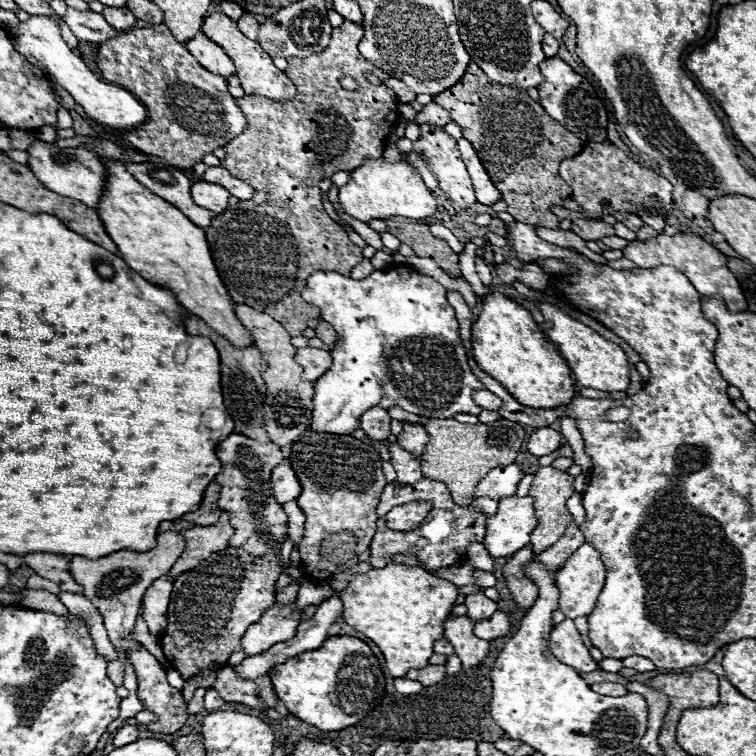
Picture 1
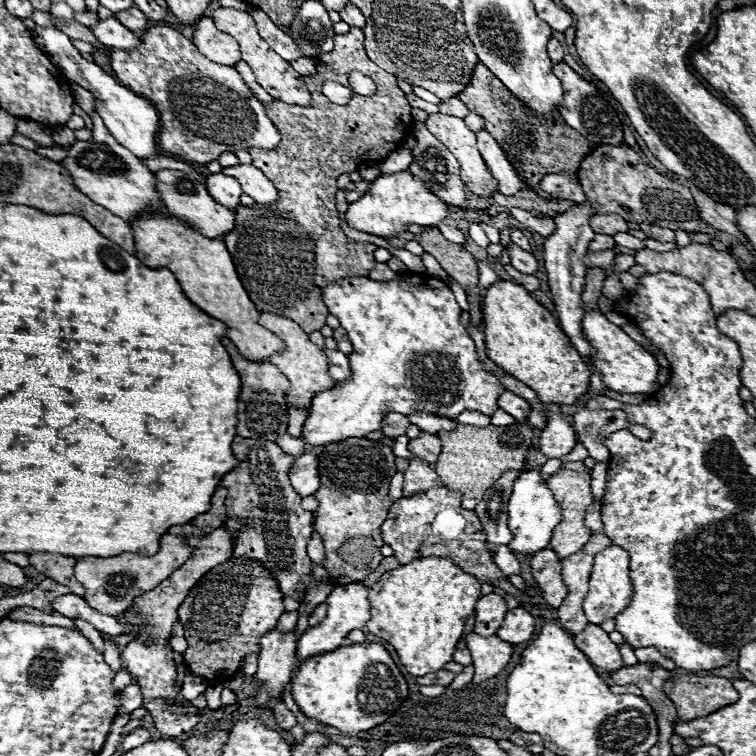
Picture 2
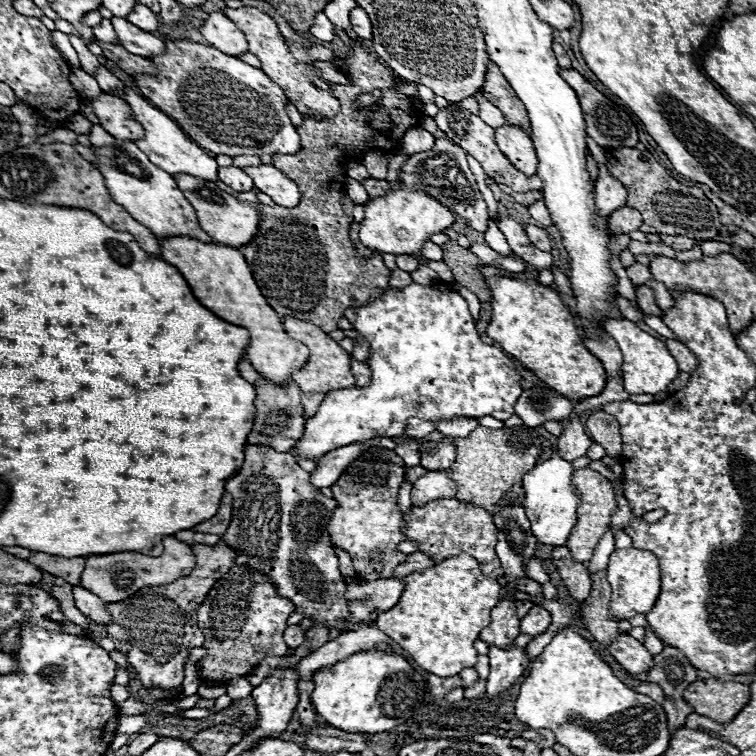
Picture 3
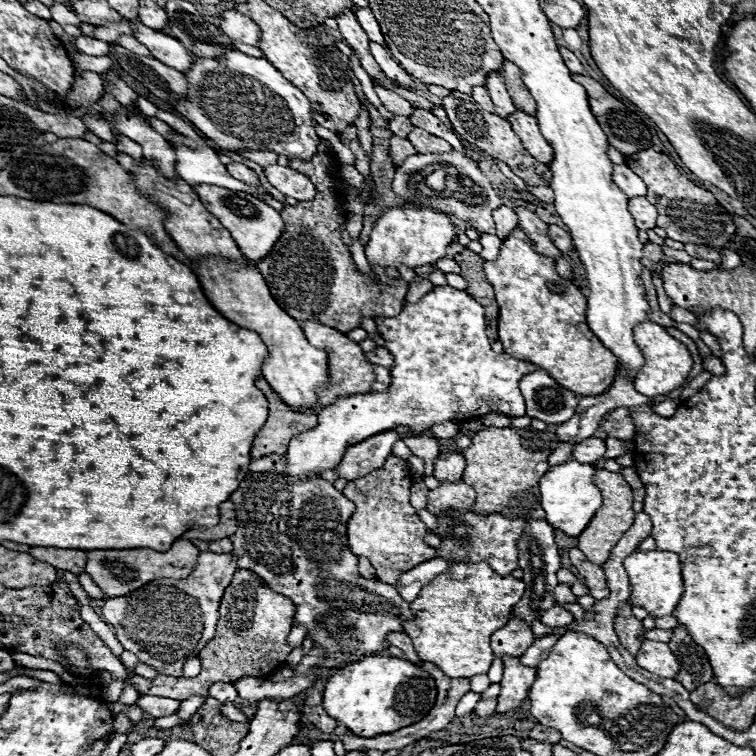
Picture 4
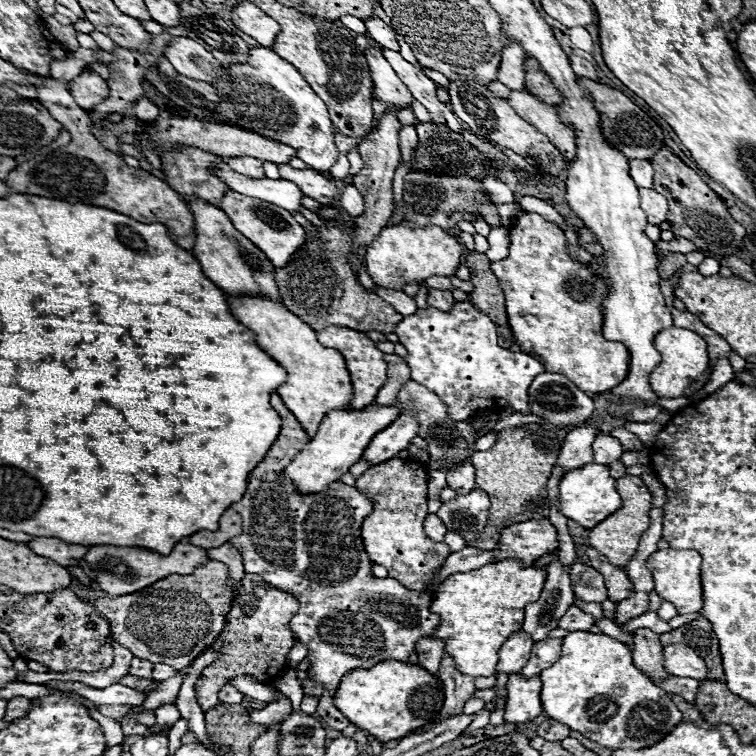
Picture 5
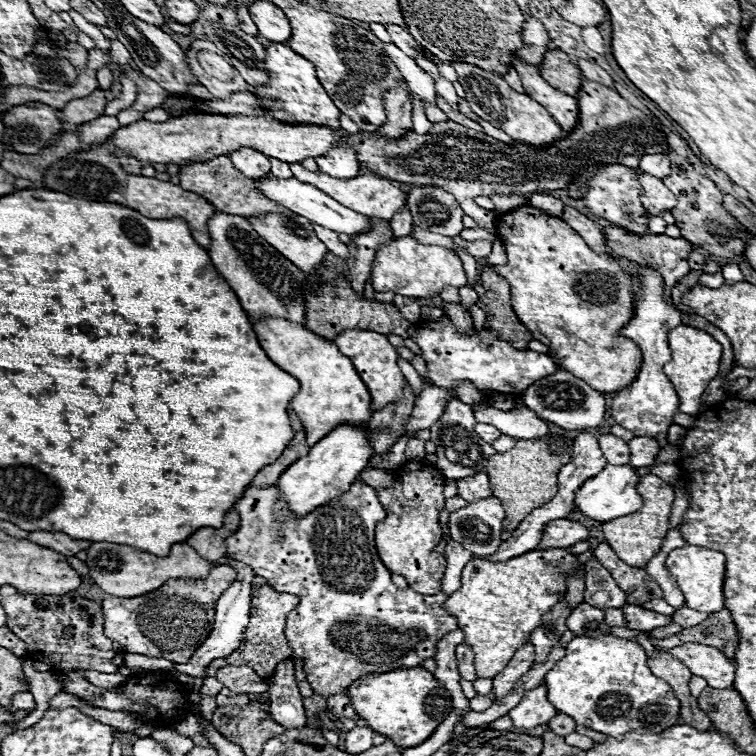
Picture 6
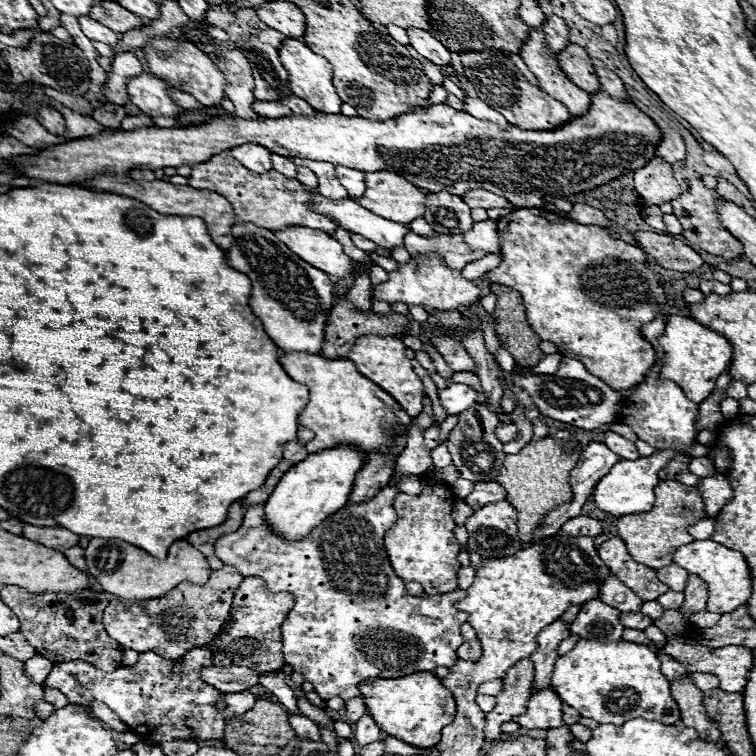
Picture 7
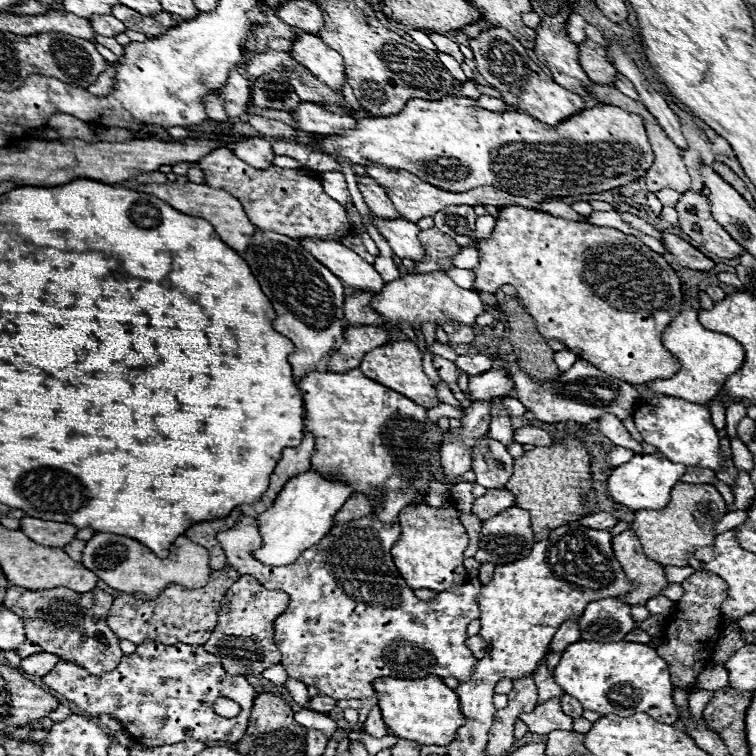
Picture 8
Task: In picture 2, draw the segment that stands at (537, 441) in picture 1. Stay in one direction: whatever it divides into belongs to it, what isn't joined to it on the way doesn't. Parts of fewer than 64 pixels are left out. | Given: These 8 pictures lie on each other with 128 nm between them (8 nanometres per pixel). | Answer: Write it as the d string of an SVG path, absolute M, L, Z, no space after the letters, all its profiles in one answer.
M552 402L548 404L548 410L550 410L550 422L542 430L540 450L548 458L562 458L574 450L574 446L578 444L578 436L570 416L562 412L560 404Z

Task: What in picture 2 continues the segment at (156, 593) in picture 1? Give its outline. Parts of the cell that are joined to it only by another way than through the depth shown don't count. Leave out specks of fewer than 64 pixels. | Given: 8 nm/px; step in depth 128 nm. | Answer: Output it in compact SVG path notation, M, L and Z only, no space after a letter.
M174 626L174 634L170 638L170 644L172 648L176 648L176 652L184 652L188 648L188 642L184 640L184 634L182 634L182 626Z

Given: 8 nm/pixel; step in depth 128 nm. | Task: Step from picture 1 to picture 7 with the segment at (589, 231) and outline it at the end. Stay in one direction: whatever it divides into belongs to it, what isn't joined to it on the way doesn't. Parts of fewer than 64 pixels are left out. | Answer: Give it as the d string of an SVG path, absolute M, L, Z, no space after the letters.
M654 158L634 172L634 188L646 204L664 204L676 200L680 186L674 178L674 166L664 158Z

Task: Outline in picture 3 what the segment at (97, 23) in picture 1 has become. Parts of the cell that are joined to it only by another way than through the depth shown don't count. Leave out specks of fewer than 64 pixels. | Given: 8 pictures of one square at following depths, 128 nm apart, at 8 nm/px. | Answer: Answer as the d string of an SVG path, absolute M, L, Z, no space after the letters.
M114 16L112 26L114 26L122 46L132 54L158 56L158 54L166 52L166 42L160 36L154 36L152 32L144 32L140 28L136 28L134 24L130 24L128 20L116 20L116 16Z

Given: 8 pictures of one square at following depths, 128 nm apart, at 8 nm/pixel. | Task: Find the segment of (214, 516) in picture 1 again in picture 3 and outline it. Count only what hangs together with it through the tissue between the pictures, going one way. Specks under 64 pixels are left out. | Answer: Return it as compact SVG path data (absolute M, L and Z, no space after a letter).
M224 494L218 514L214 518L210 518L210 520L204 520L204 522L196 524L194 530L196 532L216 532L218 536L222 536L228 530L230 520L232 520L232 496Z

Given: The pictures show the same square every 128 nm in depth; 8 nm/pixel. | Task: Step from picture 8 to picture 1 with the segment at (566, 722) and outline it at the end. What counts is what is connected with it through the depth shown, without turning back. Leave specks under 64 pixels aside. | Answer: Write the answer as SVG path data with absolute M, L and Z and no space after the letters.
M452 616L452 620L448 620L448 636L446 640L452 642L456 654L462 660L462 666L468 668L478 668L490 654L492 654L492 646L488 640L478 638L474 632L474 622L468 616Z

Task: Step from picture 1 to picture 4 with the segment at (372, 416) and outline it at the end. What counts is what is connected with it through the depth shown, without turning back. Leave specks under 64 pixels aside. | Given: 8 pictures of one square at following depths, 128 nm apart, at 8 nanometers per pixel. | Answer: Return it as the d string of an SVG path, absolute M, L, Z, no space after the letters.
M448 422L448 424L436 424L432 428L428 428L430 434L434 434L436 438L444 438L444 440L452 440L454 436L460 434L460 426L456 426L454 422Z

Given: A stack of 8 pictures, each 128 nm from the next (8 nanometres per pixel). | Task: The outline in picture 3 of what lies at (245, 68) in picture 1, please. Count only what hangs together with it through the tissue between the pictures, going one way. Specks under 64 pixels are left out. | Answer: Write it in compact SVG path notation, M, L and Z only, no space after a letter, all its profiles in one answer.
M252 6L224 8L224 14L232 20L236 20L240 30L246 32L246 38L250 44L248 50L260 58L262 70L268 72L268 76L272 76L272 80L276 80L276 84L280 84L280 88L284 88L284 92L292 100L292 106L296 106L296 110L300 114L304 114L308 118L316 118L316 120L330 120L332 116L336 116L340 112L340 100L332 96L332 84L328 80L320 78L312 64L298 62L292 56L276 20L272 20L268 14L264 14L262 10L252 8Z

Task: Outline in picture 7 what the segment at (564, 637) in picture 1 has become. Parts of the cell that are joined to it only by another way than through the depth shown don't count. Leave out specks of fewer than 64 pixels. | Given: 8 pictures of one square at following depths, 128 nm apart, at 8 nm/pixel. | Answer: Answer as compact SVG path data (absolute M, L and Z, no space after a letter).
M672 638L666 646L664 652L672 656L676 662L684 664L688 672L712 672L720 678L720 688L726 692L742 692L746 686L746 678L750 670L754 668L754 650L752 648L742 648L742 646L722 646L722 648L706 648L696 644L692 638Z

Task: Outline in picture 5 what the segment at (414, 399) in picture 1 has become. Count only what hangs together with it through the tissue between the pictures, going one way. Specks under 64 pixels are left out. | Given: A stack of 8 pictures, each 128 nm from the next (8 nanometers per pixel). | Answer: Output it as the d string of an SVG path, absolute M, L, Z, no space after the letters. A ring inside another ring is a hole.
M456 302L452 312L440 312L436 308L418 310L412 316L406 316L398 328L396 336L400 344L408 350L408 366L412 370L412 380L424 384L432 392L436 392L450 408L450 416L454 420L468 420L478 410L490 410L490 412L502 412L504 408L514 408L522 414L528 414L528 388L532 380L546 372L544 364L532 358L530 354L516 354L512 350L506 350L498 344L498 332L496 324L478 312L470 302ZM368 406L364 410L352 410L352 412L330 412L324 418L324 424L320 424L320 432L318 436L314 436L300 454L296 454L296 458L292 460L292 464L288 464L288 468L284 468L284 476L290 478L296 486L296 490L302 496L308 494L318 494L330 488L332 482L338 482L340 476L344 476L350 466L354 466L366 446L370 444L370 440L382 432L386 426L390 426L396 418L398 418L400 410L392 408L392 406Z

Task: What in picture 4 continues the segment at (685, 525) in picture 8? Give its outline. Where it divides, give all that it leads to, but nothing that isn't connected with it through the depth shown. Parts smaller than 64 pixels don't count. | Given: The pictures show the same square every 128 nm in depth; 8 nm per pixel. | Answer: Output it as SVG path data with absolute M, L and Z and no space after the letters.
M598 470L596 472L596 484L600 484L600 488L604 492L604 508L600 508L600 512L596 512L596 516L592 518L588 528L578 536L578 548L590 560L594 560L596 564L602 566L606 560L610 560L610 552L618 544L618 540L624 536L624 532L634 524L636 512L632 510L632 504L634 504L632 488L622 478L622 474L608 472L608 470Z

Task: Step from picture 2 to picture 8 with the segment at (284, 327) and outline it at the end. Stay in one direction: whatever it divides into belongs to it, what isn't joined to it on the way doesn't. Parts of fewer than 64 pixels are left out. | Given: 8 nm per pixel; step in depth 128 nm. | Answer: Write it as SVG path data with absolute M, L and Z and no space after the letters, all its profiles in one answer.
M392 342L392 344L384 344L384 346L368 352L368 356L364 356L364 360L360 364L360 370L370 380L384 384L386 388L392 388L394 392L408 396L410 400L414 400L420 406L434 408L440 404L438 390L432 386L432 380L424 374L422 352L414 342Z

